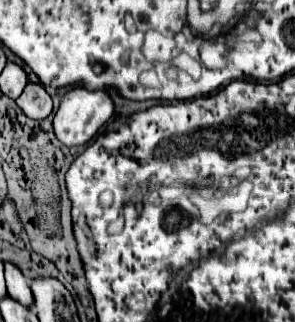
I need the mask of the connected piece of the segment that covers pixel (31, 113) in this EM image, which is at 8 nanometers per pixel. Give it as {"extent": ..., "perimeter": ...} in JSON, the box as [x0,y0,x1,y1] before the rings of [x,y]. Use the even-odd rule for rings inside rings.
{"extent":[16,82,52,120],"perimeter":[[[28,82],[28,86],[24,88],[16,104],[24,110],[28,118],[34,118],[34,120],[44,120],[52,112],[52,98],[38,82]]]}

